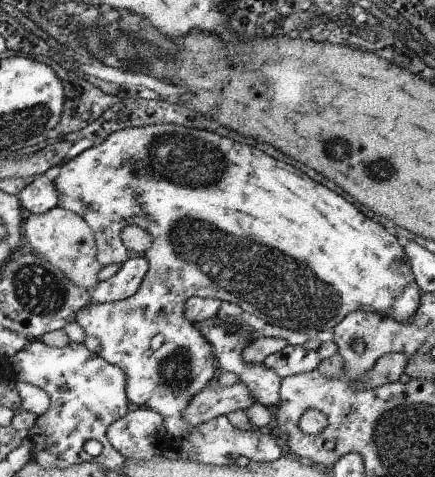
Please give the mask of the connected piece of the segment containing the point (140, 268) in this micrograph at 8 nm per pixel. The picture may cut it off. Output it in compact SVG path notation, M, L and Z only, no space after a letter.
M139 254L131 256L127 262L123 262L121 270L111 276L109 280L101 282L97 288L89 292L91 304L115 304L115 302L127 302L127 298L135 296L141 288L141 280L147 274L147 260Z

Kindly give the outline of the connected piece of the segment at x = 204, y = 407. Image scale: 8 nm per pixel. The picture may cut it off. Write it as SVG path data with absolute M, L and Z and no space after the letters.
M245 384L237 386L205 386L197 396L191 398L189 406L181 412L181 418L191 428L211 422L215 418L233 414L235 410L247 410L253 398Z

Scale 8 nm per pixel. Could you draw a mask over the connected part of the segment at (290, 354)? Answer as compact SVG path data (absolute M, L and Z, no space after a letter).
M283 346L283 350L267 356L263 366L273 370L281 380L307 374L319 368L319 354L315 346Z

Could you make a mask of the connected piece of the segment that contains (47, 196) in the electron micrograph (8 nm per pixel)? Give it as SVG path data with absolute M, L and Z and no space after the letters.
M45 176L35 178L31 184L27 184L19 194L19 206L23 212L31 212L35 216L47 214L51 208L57 206L57 188L53 182L49 182Z

